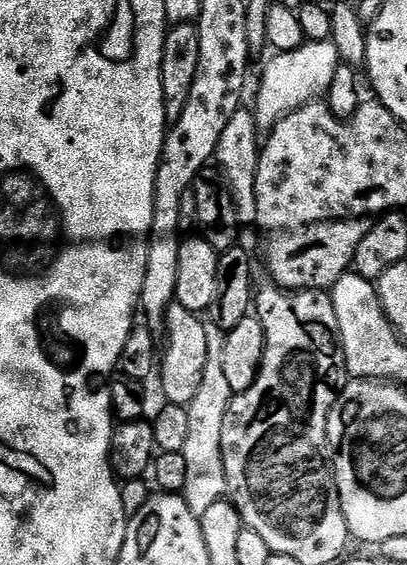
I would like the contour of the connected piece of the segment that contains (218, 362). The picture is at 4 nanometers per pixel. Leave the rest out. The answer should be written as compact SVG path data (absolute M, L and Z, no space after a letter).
M205 323L207 329L207 369L203 371L203 385L195 395L195 401L188 405L191 426L187 429L187 445L183 454L187 457L187 485L183 492L185 503L197 515L207 513L210 505L215 501L226 498L225 470L223 469L223 421L227 417L229 402L234 393L231 385L227 385L227 376L223 373L223 345L226 332L221 330L218 323Z

